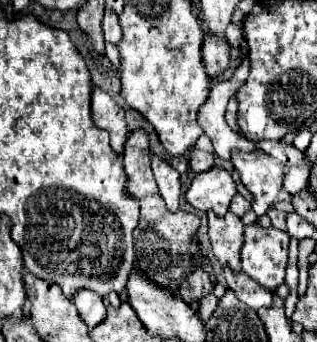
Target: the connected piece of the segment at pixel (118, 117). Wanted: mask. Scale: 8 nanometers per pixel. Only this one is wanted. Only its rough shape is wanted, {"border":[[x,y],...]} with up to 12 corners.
{"border":[[100,88],[92,90],[92,120],[110,132],[114,152],[128,136],[124,110]]}

